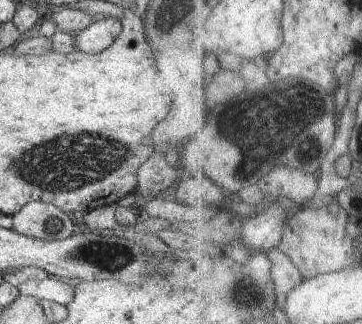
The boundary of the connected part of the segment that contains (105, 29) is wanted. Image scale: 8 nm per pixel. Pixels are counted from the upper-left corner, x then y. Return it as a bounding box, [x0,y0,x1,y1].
[74,17,121,55]

